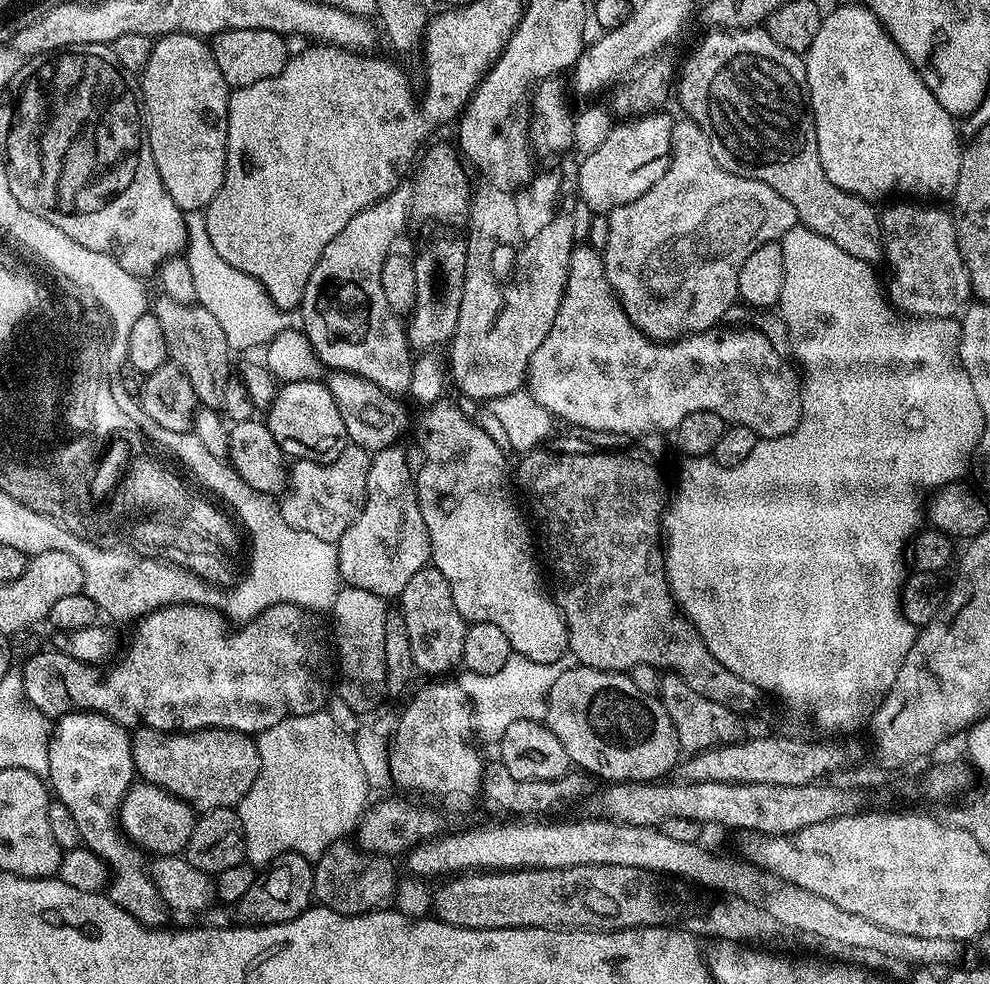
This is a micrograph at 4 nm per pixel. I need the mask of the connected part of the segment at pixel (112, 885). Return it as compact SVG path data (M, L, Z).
M68 712L55 721L54 731L48 738L48 775L51 791L55 799L65 804L78 826L78 834L83 847L91 852L106 855L106 863L114 873L107 885L106 894L126 914L130 914L140 924L148 928L163 928L169 923L170 909L164 903L162 894L154 886L146 864L140 861L141 853L121 834L118 829L120 802L134 783L132 766L132 744L129 729L119 725L109 716L100 712Z

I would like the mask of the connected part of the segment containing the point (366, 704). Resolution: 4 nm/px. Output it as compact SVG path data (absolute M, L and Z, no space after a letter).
M347 586L341 587L340 593L336 595L336 601L332 604L330 615L332 615L331 627L334 629L334 652L338 657L338 696L352 714L365 714L372 712L388 692L386 682L386 618L389 609L384 608L385 597L378 594L370 594L370 590L358 590Z

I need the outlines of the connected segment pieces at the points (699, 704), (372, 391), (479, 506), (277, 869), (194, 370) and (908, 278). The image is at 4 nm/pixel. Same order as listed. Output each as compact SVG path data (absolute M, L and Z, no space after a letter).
M664 674L660 677L658 699L670 714L670 722L674 722L676 737L685 753L703 754L711 748L721 748L727 744L739 744L745 735L741 713L726 710L719 702L710 702L710 698L702 698L702 694L690 690L690 686L681 676Z
M333 371L330 376L332 377L327 377L326 383L342 414L349 441L369 450L393 447L399 441L396 439L399 438L400 431L408 424L408 416L399 404L400 400L356 373Z
M445 402L431 403L423 409L424 413L420 416L420 444L424 447L424 456L428 461L424 464L424 476L428 480L437 480L438 483L444 484L444 488L440 488L437 492L417 491L418 506L422 510L422 522L426 522L426 530L428 531L428 540L432 544L430 553L431 563L442 574L442 578L446 578L446 582L450 586L450 594L454 598L454 606L458 606L458 614L462 614L462 618L466 622L477 624L478 622L490 622L494 626L502 629L502 634L506 634L506 638L510 642L513 653L517 656L525 656L530 658L530 662L542 662L549 664L550 662L558 662L558 658L562 658L568 652L568 631L564 625L564 618L560 614L559 608L556 607L555 599L551 595L544 593L544 588L540 585L540 576L536 573L536 560L532 557L532 540L534 544L534 536L528 533L528 524L524 521L524 516L520 513L520 508L516 505L516 500L512 497L512 488L514 492L514 484L508 481L508 461L509 457L504 455L502 451L494 444L489 434L480 428L477 421L460 408L455 408L452 404L444 404Z
M287 852L266 865L255 877L253 885L239 901L234 904L236 916L241 925L259 926L261 924L281 924L298 918L314 900L312 890L313 865L297 852Z
M160 298L157 304L155 301L154 311L158 322L162 322L162 332L166 334L171 363L178 365L186 378L190 378L190 386L194 386L197 401L205 409L222 409L222 394L230 378L230 349L226 334L222 334L222 326L218 326L218 318L214 318L210 310L201 308L197 303L179 304L167 298Z
M920 202L908 203L912 204L892 204L885 212L879 213L880 231L884 233L886 264L892 267L892 285L887 285L886 295L893 308L913 318L955 317L969 303L973 290L956 241L953 213L943 212L940 208L923 208L920 205L923 203Z

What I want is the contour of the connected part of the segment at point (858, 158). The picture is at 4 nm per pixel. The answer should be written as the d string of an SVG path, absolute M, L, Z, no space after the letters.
M859 3L848 4L845 8L836 8L832 13L825 15L820 22L818 34L814 34L814 42L806 53L806 63L808 66L808 95L810 97L810 107L812 119L816 121L816 141L818 142L818 154L822 162L822 170L826 170L826 176L830 182L836 186L862 197L869 202L877 202L883 196L888 196L891 192L909 192L909 197L924 198L920 196L948 196L951 197L958 186L958 170L960 169L960 153L962 151L962 140L956 133L957 121L946 111L930 94L926 82L916 73L914 67L902 54L902 50L888 37L887 30L880 25L880 19Z

